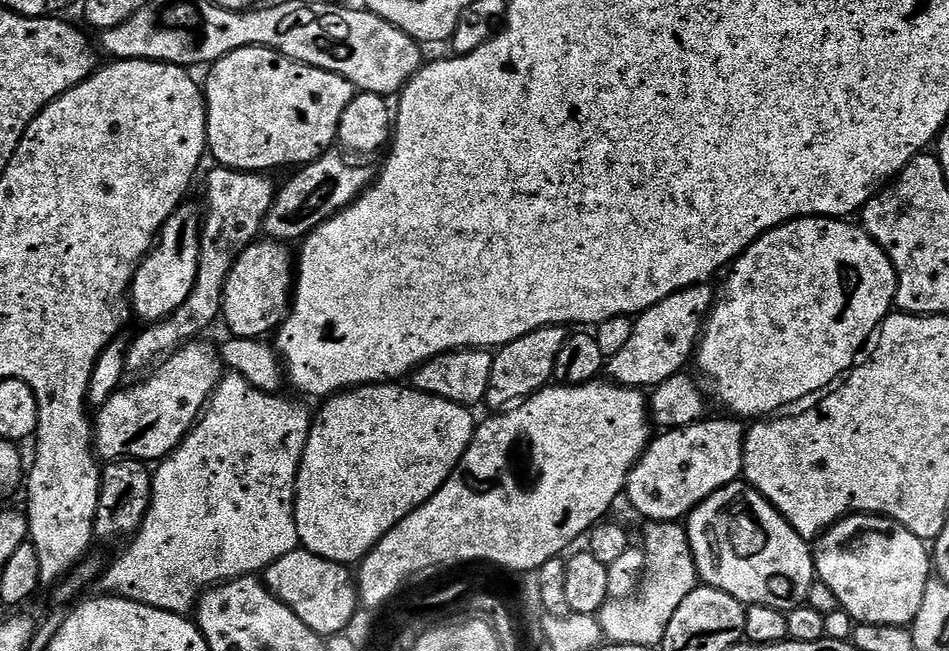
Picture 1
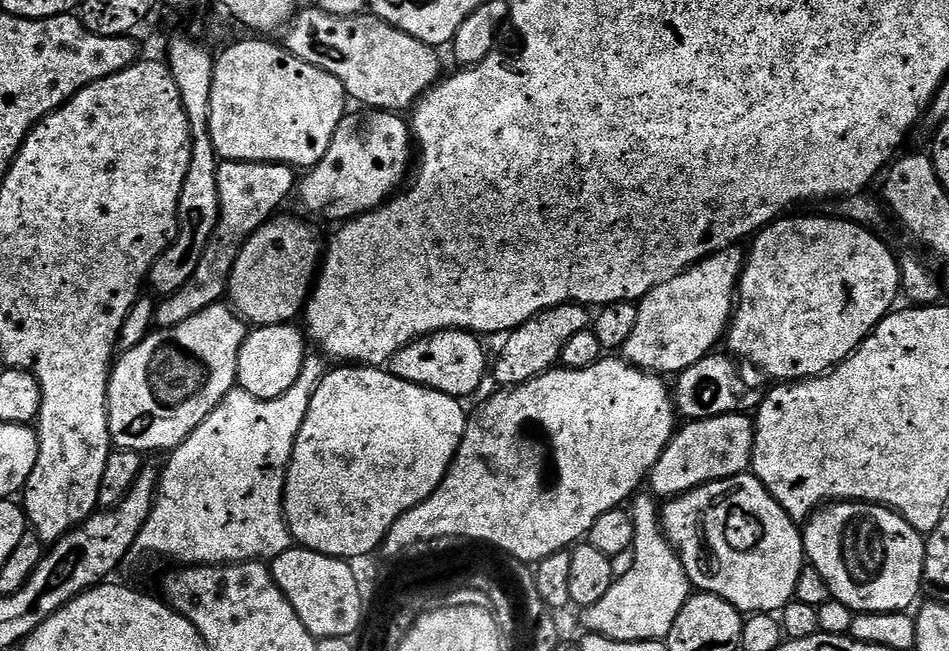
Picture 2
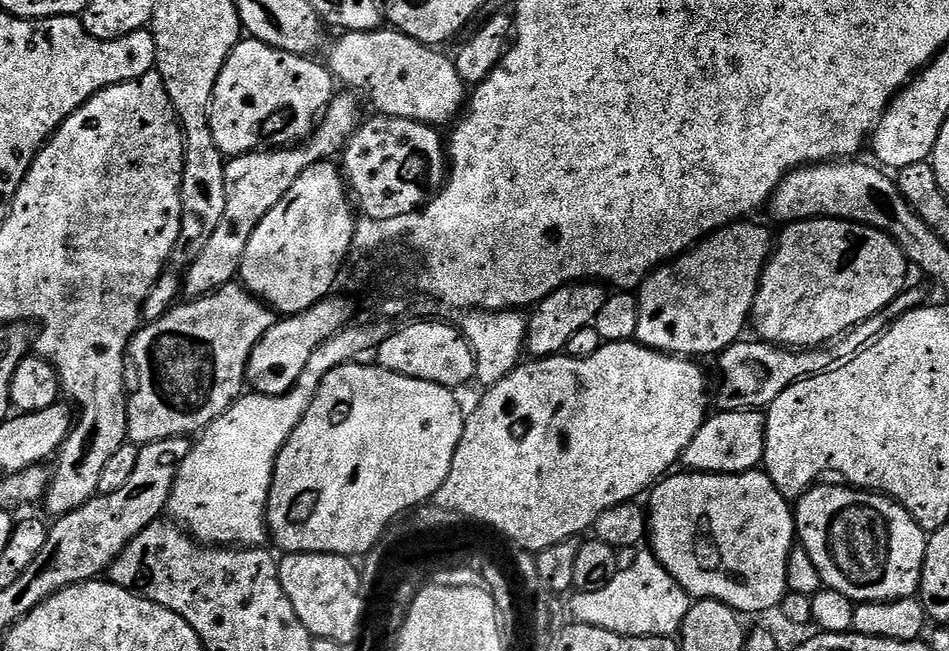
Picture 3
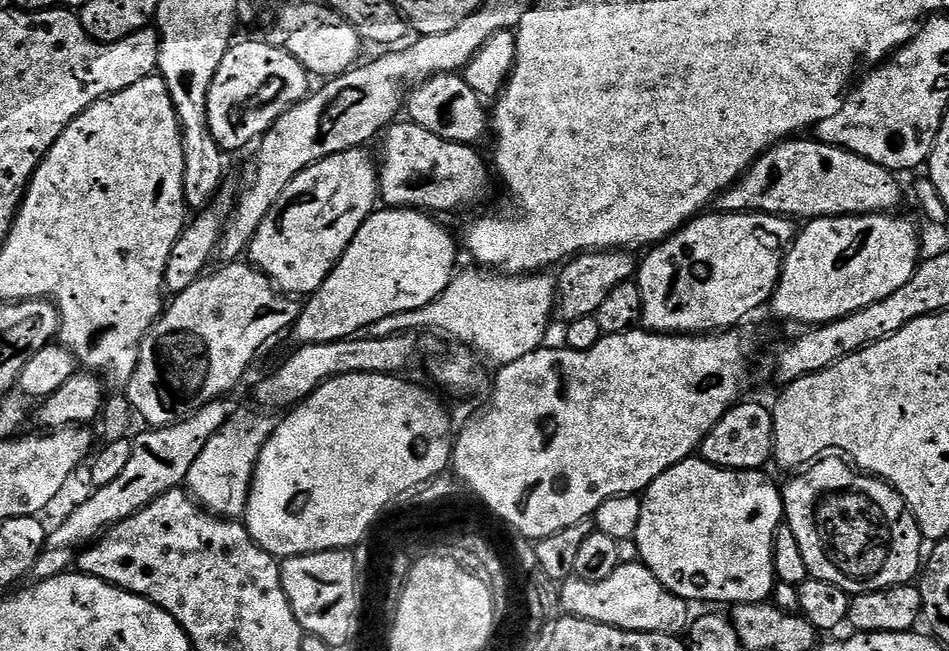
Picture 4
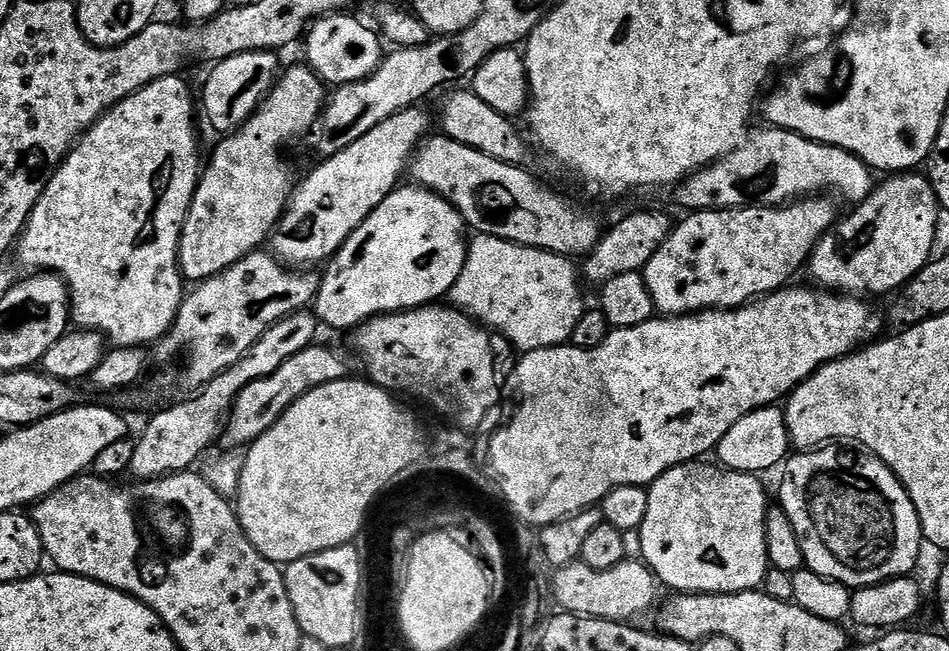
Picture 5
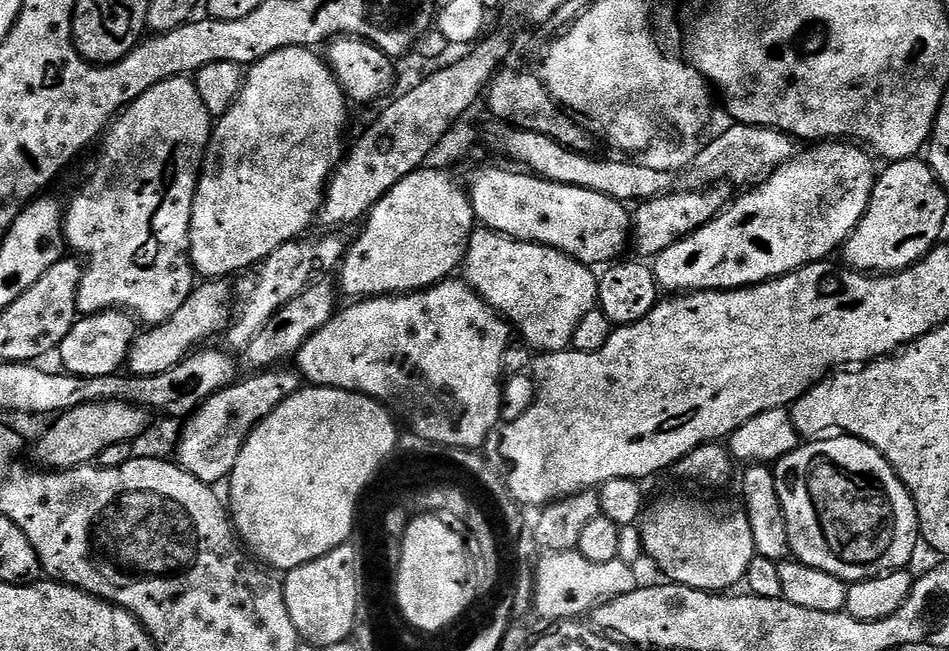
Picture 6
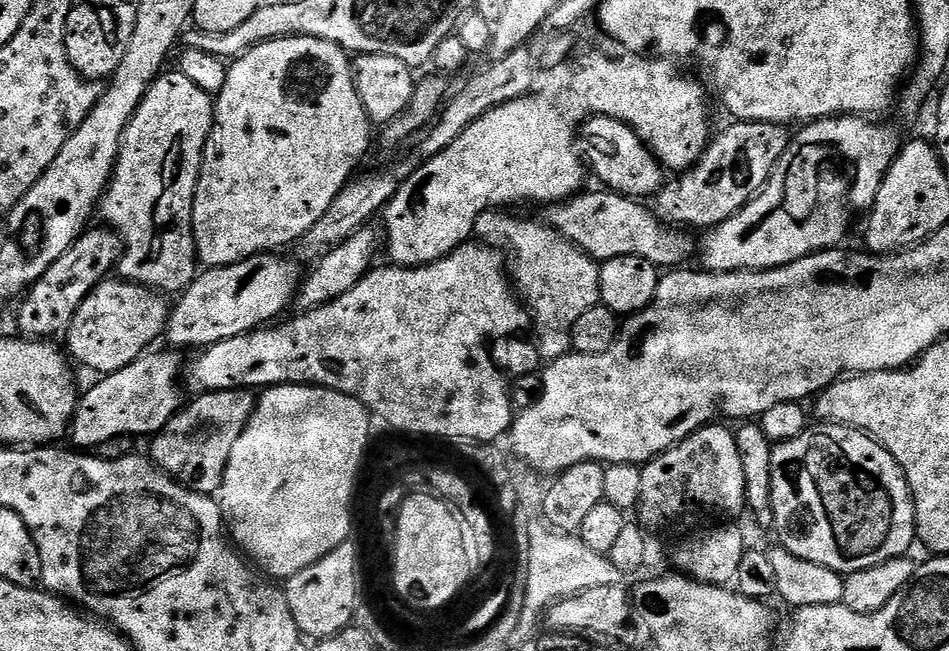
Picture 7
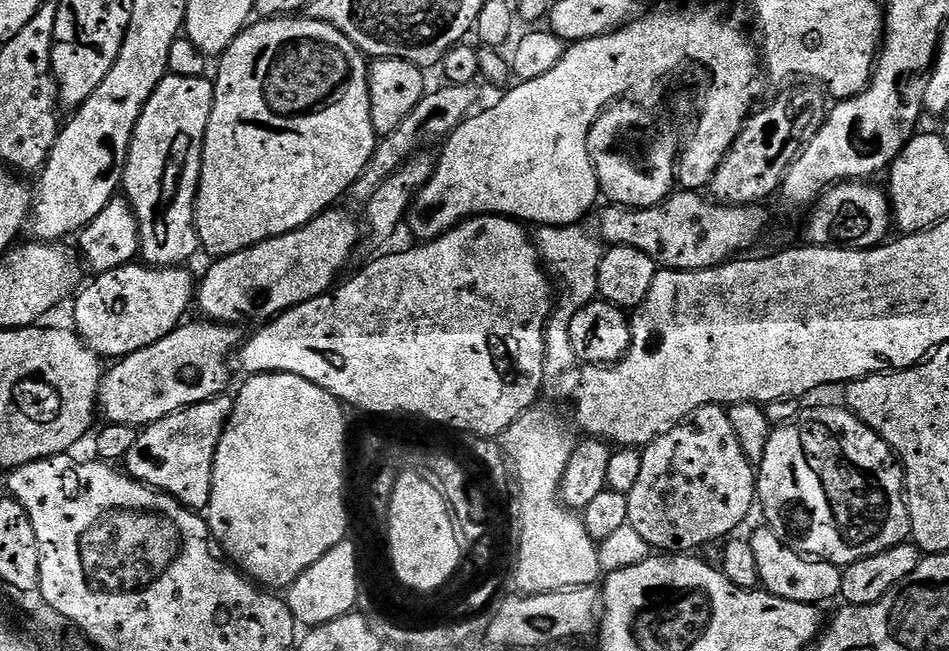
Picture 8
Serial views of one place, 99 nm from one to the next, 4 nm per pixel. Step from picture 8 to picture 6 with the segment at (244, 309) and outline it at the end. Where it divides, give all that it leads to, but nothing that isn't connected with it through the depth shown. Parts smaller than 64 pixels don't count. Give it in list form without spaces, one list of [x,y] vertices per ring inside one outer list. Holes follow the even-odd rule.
[[[212,278],[207,282],[197,283],[190,298],[186,298],[182,306],[178,306],[177,312],[169,320],[151,325],[133,338],[126,359],[127,371],[133,376],[157,376],[170,370],[170,366],[197,349],[202,340],[227,329],[233,315],[234,292],[227,279]]]

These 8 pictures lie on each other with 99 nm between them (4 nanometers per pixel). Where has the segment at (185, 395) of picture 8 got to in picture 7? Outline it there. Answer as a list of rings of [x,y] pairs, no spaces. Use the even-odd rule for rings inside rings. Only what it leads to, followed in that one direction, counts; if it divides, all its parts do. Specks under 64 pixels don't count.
[[[149,350],[130,366],[109,372],[88,393],[79,397],[76,412],[72,415],[70,437],[77,449],[96,450],[102,442],[115,436],[151,437],[162,432],[169,420],[176,417],[182,407],[182,360],[176,350],[156,352]]]

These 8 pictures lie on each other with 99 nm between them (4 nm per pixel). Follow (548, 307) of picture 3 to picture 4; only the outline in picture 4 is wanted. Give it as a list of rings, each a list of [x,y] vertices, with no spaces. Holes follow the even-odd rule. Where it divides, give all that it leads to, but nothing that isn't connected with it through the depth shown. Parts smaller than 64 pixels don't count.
[[[605,250],[602,252],[582,252],[571,257],[559,269],[560,276],[556,281],[556,311],[555,319],[561,322],[595,316],[598,306],[610,295],[610,290],[629,283],[637,275],[638,260],[628,250]]]

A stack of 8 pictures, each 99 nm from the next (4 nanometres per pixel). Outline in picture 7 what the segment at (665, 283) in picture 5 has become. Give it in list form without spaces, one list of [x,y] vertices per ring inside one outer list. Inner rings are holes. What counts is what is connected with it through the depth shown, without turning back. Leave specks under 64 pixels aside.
[[[841,114],[805,123],[799,129],[801,132],[789,139],[788,149],[778,158],[764,189],[745,208],[738,210],[738,214],[726,218],[726,222],[705,235],[708,237],[704,240],[704,249],[698,252],[699,267],[706,272],[762,272],[766,268],[781,268],[812,252],[843,245],[852,215],[871,209],[884,176],[902,147],[898,129],[875,124],[872,120],[875,119],[860,114]]]

